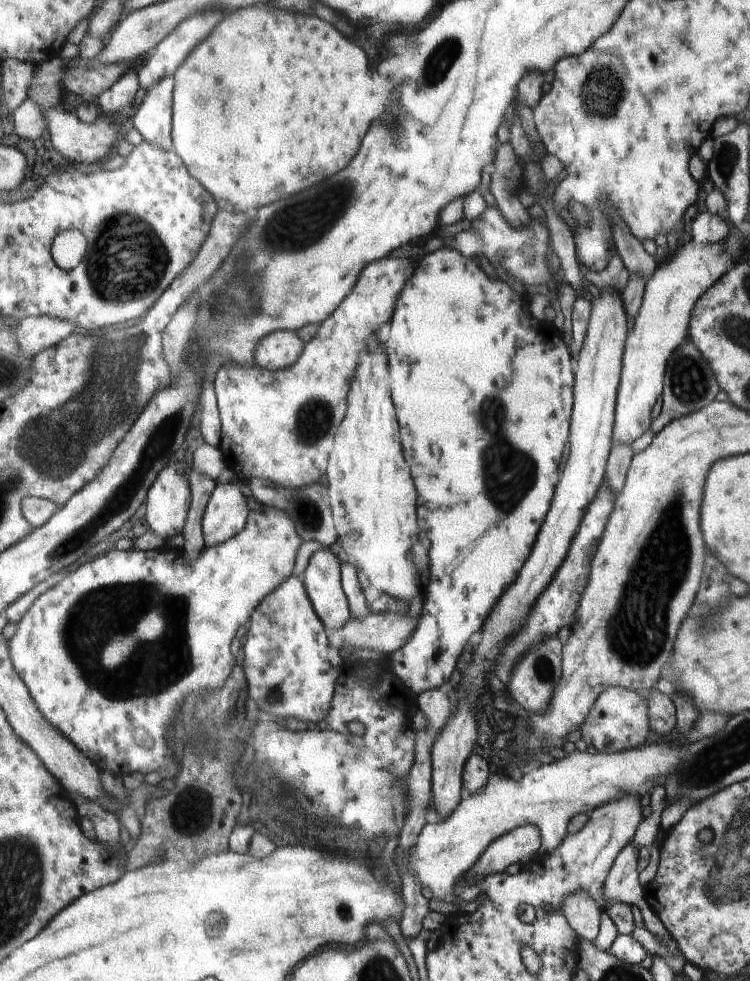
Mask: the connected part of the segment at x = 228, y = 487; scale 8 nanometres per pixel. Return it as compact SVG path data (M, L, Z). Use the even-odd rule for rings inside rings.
M219 484L212 495L204 516L206 546L216 548L232 538L247 526L253 515L248 508L246 496L238 484Z

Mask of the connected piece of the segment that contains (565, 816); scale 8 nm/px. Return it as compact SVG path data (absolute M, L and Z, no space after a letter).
M660 742L619 753L573 751L552 764L546 763L514 782L508 774L490 773L486 786L480 791L462 792L462 801L451 816L427 822L419 834L416 846L410 850L408 868L428 888L433 898L449 900L455 884L483 856L484 850L496 838L524 824L534 824L541 832L540 851L554 853L567 836L568 822L578 814L589 814L598 806L616 802L622 796L638 796L664 786L668 774L680 766L680 754L684 744Z

